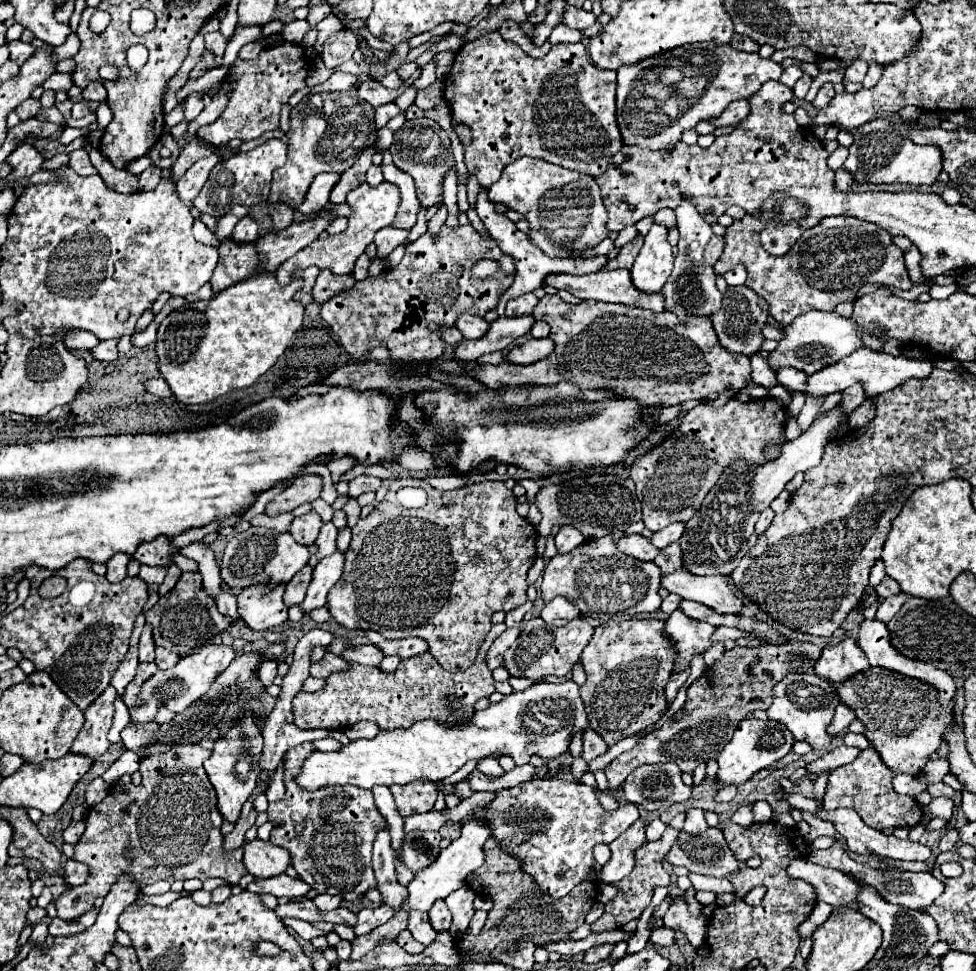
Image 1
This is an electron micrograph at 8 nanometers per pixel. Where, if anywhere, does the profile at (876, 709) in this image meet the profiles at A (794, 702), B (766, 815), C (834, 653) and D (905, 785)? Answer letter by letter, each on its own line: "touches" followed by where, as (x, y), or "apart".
A: touches (836, 692)
B: apart
C: touches (851, 676)
D: touches (907, 773)

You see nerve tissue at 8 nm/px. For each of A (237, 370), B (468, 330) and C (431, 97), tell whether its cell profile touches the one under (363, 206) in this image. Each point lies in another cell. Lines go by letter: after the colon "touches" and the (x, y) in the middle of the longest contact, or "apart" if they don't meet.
A: touches (279, 282)
B: apart
C: apart

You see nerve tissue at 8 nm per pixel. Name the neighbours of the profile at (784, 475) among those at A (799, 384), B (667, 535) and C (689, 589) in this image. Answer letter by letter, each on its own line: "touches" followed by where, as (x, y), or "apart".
A: apart
B: touches (682, 533)
C: touches (699, 574)

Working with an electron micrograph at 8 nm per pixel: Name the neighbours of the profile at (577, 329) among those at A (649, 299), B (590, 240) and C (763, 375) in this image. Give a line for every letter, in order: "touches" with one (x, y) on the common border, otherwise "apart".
A: touches (624, 304)
B: apart
C: touches (750, 370)

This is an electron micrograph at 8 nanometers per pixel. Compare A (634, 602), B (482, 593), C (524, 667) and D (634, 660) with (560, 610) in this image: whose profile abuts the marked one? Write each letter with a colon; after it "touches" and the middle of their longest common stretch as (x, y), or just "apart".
A: touches (568, 600)
B: apart
C: touches (555, 624)
D: apart

